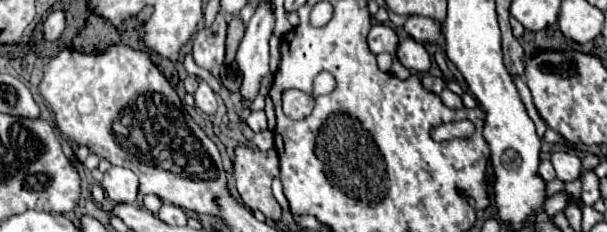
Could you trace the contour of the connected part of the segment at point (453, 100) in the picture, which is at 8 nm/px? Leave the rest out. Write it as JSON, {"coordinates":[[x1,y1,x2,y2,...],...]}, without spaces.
{"coordinates":[[443,88,443,92,441,92,441,100,443,100,443,104,449,106,449,108,463,108,461,98,459,98,457,94,453,94,449,88]]}

